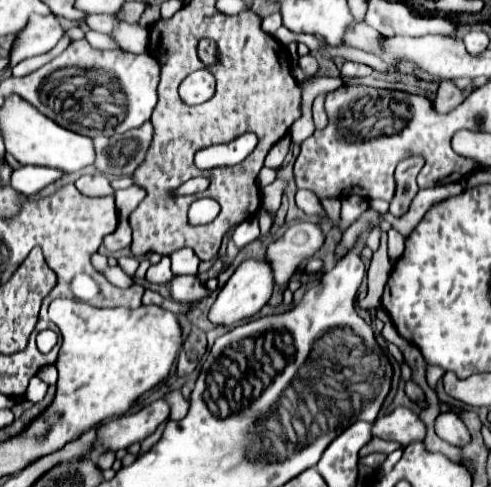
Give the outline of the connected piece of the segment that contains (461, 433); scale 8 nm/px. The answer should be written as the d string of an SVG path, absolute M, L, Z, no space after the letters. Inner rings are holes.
M448 412L448 414L440 414L438 418L436 418L436 434L442 438L442 440L446 440L446 442L450 442L450 444L454 444L454 446L464 446L464 444L468 444L470 442L470 434L468 434L468 430L466 430L466 426L462 424L462 420L456 416L456 414L452 414L452 412Z

